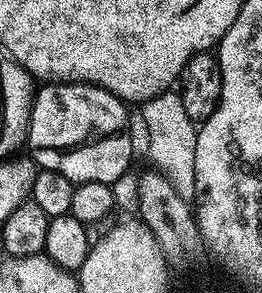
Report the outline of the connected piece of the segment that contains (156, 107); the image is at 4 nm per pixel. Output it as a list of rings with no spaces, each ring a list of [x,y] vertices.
[[[169,89],[142,104],[144,127],[148,130],[148,159],[157,167],[159,174],[167,179],[178,197],[195,200],[194,149],[196,148],[197,124],[186,113],[179,90]]]

